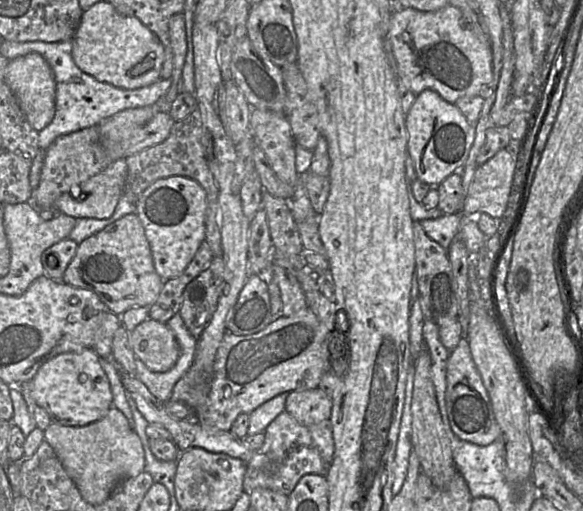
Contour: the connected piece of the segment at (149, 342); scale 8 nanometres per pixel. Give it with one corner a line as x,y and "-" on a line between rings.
147,318
129,332
134,354
153,372
166,372
176,363
180,347
166,323

